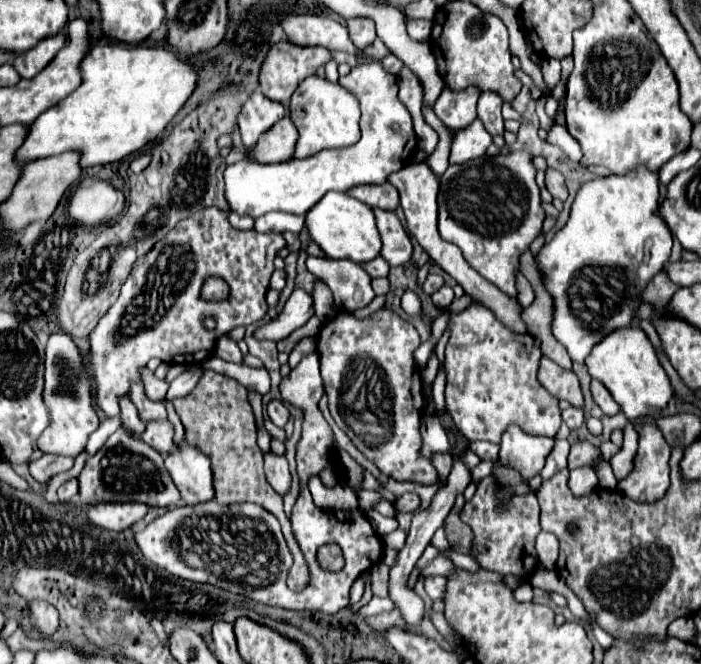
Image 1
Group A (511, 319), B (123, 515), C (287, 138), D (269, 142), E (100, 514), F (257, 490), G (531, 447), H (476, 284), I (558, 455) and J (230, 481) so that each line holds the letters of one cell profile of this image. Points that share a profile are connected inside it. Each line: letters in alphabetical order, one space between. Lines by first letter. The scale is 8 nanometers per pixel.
A H
B E
C D
F J
G
I

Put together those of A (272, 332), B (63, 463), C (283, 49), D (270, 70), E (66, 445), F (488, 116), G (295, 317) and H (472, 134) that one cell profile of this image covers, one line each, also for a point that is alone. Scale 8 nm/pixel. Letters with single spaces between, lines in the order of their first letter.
A G
B
C D
E
F
H

